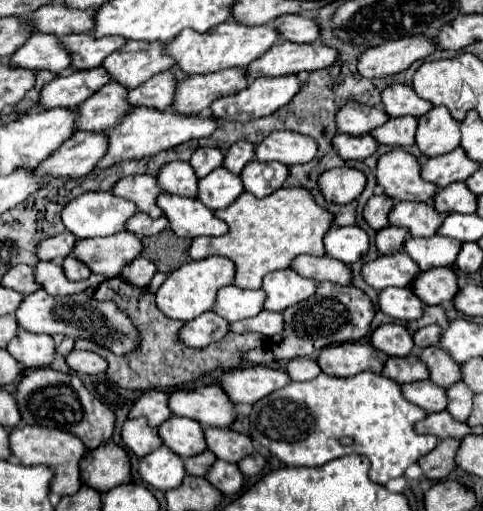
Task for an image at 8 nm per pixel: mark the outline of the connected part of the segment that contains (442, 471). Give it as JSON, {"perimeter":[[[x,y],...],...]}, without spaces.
{"perimeter":[[[459,439],[439,441],[439,445],[431,453],[427,453],[425,457],[419,459],[419,465],[423,467],[425,475],[433,481],[439,481],[439,479],[447,477],[457,467],[455,455],[459,451],[459,445],[461,445]]]}

